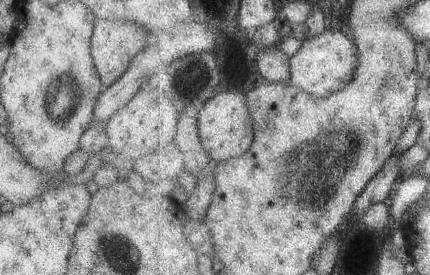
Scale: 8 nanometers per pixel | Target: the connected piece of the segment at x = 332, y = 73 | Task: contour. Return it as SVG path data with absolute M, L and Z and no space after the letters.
M326 29L314 37L304 38L302 40L300 49L291 57L291 78L287 83L301 88L303 92L310 93L311 96L315 96L315 98L325 98L349 86L349 84L355 80L358 72L359 46L355 44L354 38L343 34L339 29Z

